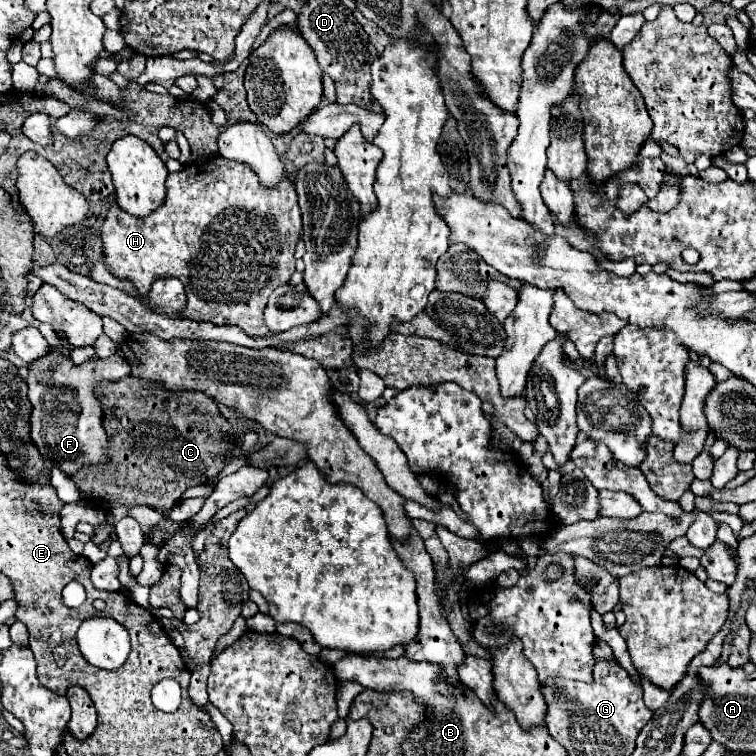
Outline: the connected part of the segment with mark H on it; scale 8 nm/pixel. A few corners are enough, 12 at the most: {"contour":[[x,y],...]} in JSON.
{"contour":[[214,156],[146,218],[102,224],[108,272],[180,318],[266,336],[302,232],[292,182]]}

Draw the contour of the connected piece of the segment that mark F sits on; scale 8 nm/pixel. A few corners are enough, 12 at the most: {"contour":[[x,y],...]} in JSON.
{"contour":[[94,360],[34,362],[38,450],[70,476],[102,462]]}

